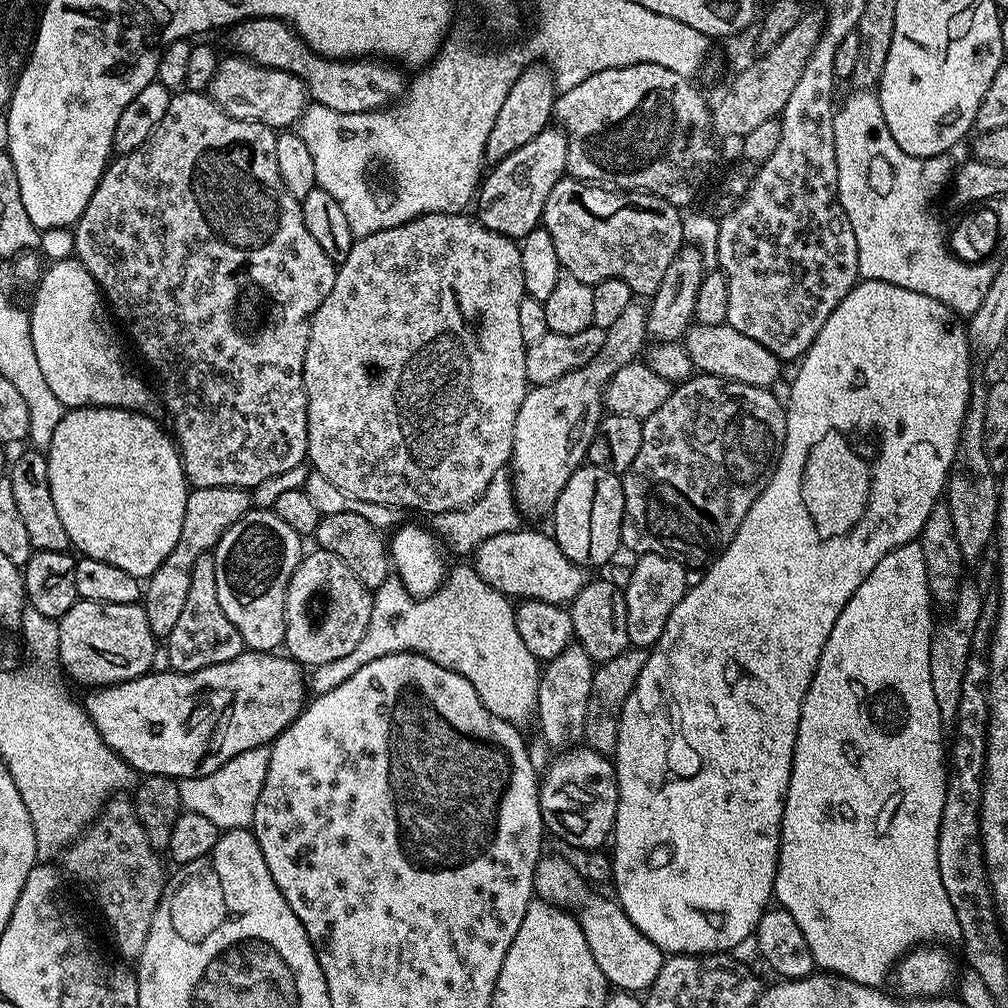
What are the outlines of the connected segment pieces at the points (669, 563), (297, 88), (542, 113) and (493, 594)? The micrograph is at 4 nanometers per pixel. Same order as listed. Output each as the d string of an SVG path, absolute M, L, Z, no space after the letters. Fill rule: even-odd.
M646 554L640 556L637 561L628 576L628 584L623 585L628 611L626 634L631 647L648 650L660 641L660 635L662 630L666 630L666 622L674 606L678 606L678 602L690 587L690 579L688 580L689 573L684 565L676 560L662 558L658 554Z
M239 54L225 55L221 59L212 79L210 95L223 112L230 114L230 118L262 122L274 130L291 129L310 104L308 88L297 76L255 64Z
M532 64L528 67L521 71L519 78L510 86L510 90L506 94L506 102L502 102L502 110L498 110L498 118L494 118L494 130L490 130L490 138L486 138L484 159L489 165L495 166L499 164L507 156L514 154L514 150L526 146L526 142L530 142L538 133L543 132L545 128L549 127L550 121L553 119L556 97L558 95L558 89L553 77L547 71L544 73L540 69L543 67L539 65Z
M456 563L460 564L453 568L451 565L444 577L444 585L429 596L411 596L398 578L389 578L374 589L370 622L366 626L366 634L362 634L362 642L358 642L358 646L354 646L346 658L334 658L334 662L315 665L310 672L311 691L319 694L334 690L334 686L342 686L350 674L358 674L358 670L362 670L366 662L374 662L374 658L399 652L417 652L419 656L430 658L430 662L438 662L438 666L446 666L446 670L454 670L454 674L462 674L462 678L474 686L478 698L482 698L482 706L486 706L490 714L498 714L498 718L517 726L524 726L528 719L533 719L536 716L542 668L536 656L526 650L522 634L518 634L513 601L503 592L494 590L494 586L482 582L471 563Z

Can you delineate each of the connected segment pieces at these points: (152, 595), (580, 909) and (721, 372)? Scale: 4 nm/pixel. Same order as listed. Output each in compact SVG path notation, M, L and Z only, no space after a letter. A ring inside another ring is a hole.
M206 486L205 488L192 488L186 498L186 514L182 514L182 534L178 534L178 542L174 542L174 550L166 554L166 562L154 570L154 574L147 577L146 587L142 592L142 603L146 610L146 618L150 621L150 630L158 638L167 638L170 630L174 630L183 608L186 606L186 597L190 591L190 574L194 570L194 562L198 558L209 555L215 549L216 543L253 507L253 497L243 488L230 486Z
M545 855L536 863L535 895L539 899L547 900L549 904L557 904L559 908L575 915L582 934L586 934L586 946L590 946L590 954L594 954L594 962L598 962L598 970L602 970L605 981L613 989L622 992L647 993L654 978L658 978L658 970L662 970L666 959L665 953L661 952L658 946L654 946L654 942L650 942L650 938L646 938L646 934L642 934L642 930L638 930L638 926L634 926L634 922L630 922L630 918L626 918L619 903L611 895L608 895L609 897L599 896L598 893L592 891L596 890L586 879L585 873L581 869L579 872L570 861L563 860L560 856Z
M726 322L718 326L693 323L684 335L682 343L688 357L692 359L693 367L705 376L721 376L723 380L733 380L766 389L771 389L781 379L782 362L779 358L770 350L766 350L762 342L746 338L746 334L734 330Z

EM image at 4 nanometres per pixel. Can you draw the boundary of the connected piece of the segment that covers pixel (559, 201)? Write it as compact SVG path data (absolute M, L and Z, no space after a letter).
M565 178L550 190L542 227L554 238L561 269L595 286L610 278L624 280L640 298L650 298L662 286L666 270L686 241L681 209L648 192L613 190L583 180Z

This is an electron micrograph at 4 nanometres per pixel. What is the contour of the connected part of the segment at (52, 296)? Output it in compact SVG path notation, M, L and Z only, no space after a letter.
M75 258L55 261L51 267L40 277L34 290L36 298L30 307L34 355L51 392L68 410L129 408L131 412L147 413L152 404L152 392L136 373L120 341L121 333L114 317L90 270Z

